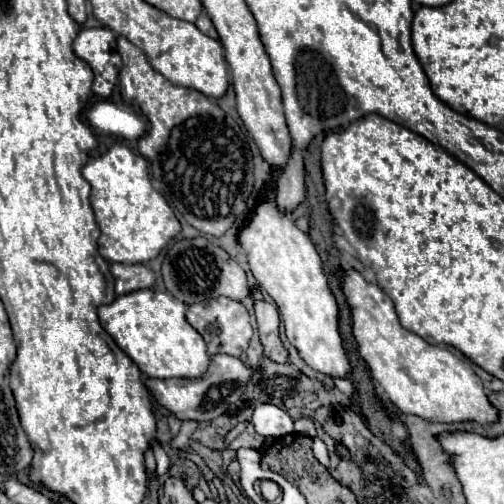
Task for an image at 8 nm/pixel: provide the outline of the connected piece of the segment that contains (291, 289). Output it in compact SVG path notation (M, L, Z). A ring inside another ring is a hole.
M266 191L260 197L248 223L238 233L238 243L246 251L258 285L276 301L286 337L300 351L302 359L320 373L346 377L350 365L338 333L338 305L328 289L320 255L310 237L296 227L292 215L278 209L272 193Z

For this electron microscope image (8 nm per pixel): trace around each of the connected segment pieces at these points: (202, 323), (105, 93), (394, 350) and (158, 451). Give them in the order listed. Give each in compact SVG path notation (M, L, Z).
M218 297L218 299L210 299L206 303L194 303L188 307L186 313L188 323L202 335L202 339L206 341L208 353L210 355L232 355L232 357L240 357L252 337L252 327L250 327L250 319L248 319L248 311L242 303L226 299L226 297Z
M106 27L82 29L72 47L74 53L84 59L94 71L94 93L100 97L110 97L118 71L122 67L114 33Z
M356 269L342 271L342 291L350 305L352 333L360 357L368 363L372 377L384 395L402 411L428 421L496 421L496 409L488 403L480 377L444 347L430 345L422 337L406 331L394 311L392 299L374 283L368 283Z
M158 442L156 443L153 450L156 460L156 476L160 477L168 471L170 467L170 459Z

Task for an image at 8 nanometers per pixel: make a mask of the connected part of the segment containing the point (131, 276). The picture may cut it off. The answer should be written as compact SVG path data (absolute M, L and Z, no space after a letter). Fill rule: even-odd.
M110 263L110 271L116 279L116 295L124 295L126 291L136 291L142 287L150 287L154 283L154 273L150 267L136 263L136 265L122 265Z

